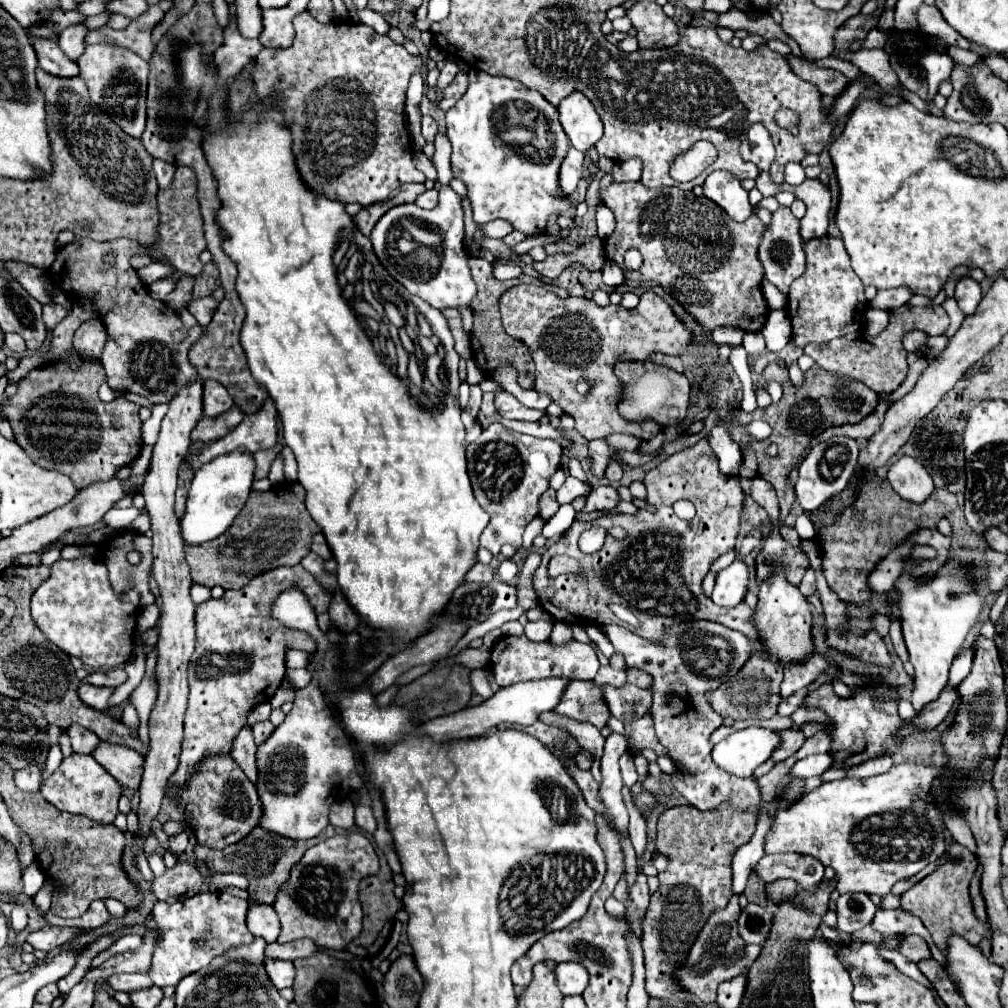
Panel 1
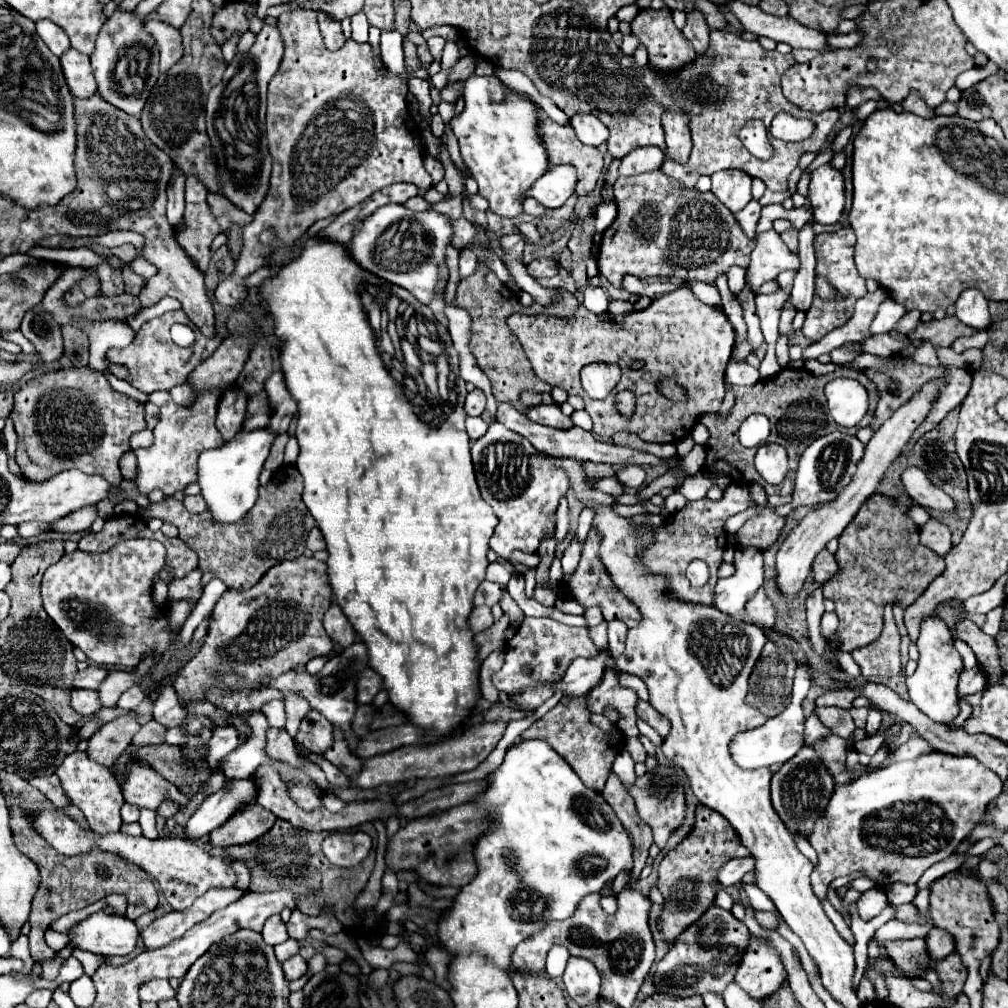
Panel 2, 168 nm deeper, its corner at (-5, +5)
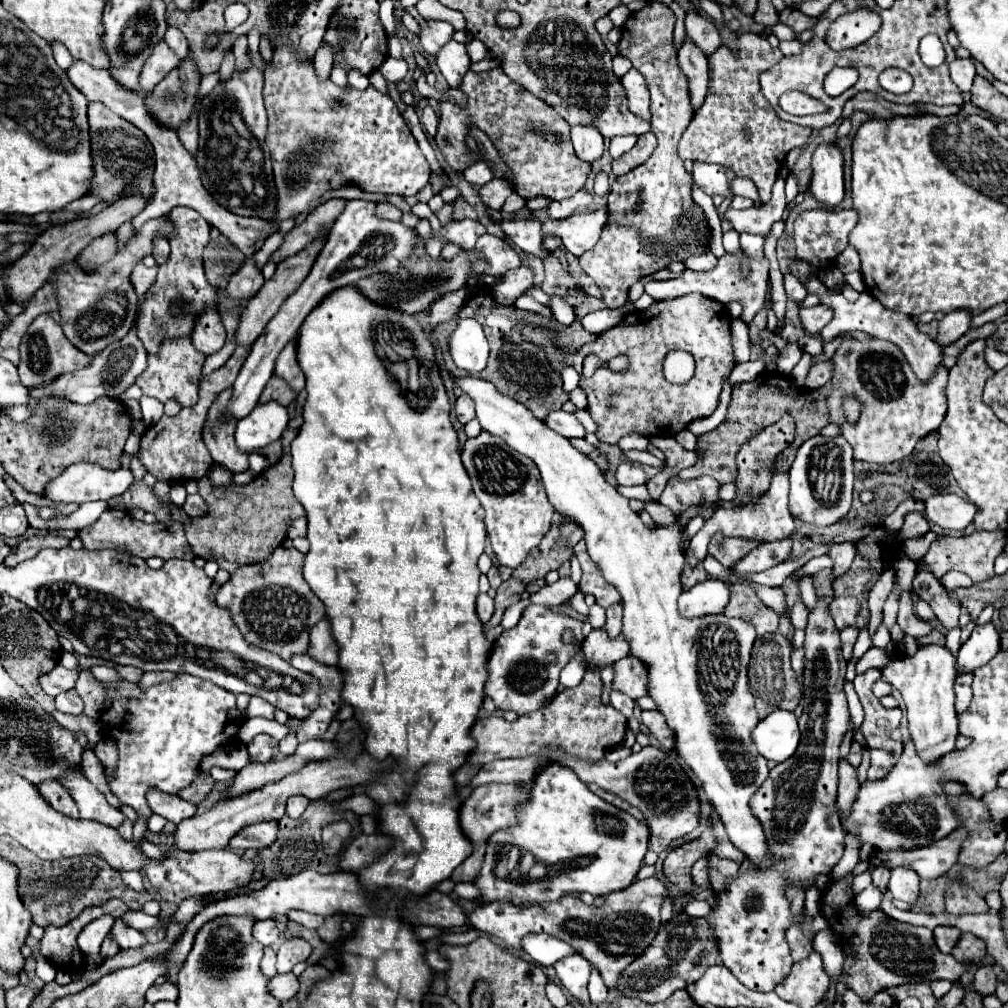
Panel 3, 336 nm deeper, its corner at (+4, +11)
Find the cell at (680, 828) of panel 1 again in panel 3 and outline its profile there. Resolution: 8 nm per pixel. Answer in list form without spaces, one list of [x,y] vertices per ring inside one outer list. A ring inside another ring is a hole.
[[[709,821],[707,831],[703,833],[701,839],[691,841],[681,845],[679,849],[669,851],[665,863],[663,863],[663,871],[667,875],[667,879],[671,883],[675,883],[683,893],[693,893],[693,881],[691,881],[691,867],[697,859],[709,855],[715,847],[715,835],[713,835],[713,825]]]

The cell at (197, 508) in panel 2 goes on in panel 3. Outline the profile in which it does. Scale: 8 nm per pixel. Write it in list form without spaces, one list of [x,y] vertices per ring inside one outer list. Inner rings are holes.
[[[187,495],[187,501],[183,505],[183,511],[191,517],[205,517],[209,515],[209,507],[201,495]]]

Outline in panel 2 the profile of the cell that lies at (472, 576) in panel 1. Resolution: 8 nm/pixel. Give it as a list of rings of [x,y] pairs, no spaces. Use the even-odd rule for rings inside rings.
[[[494,561],[494,563],[490,563],[488,569],[486,569],[486,579],[488,579],[488,581],[496,581],[496,583],[506,585],[508,579],[510,579],[510,573],[502,567],[502,563]]]

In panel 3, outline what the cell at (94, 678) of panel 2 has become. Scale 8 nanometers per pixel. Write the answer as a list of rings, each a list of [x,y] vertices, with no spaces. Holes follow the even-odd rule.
[[[57,665],[55,669],[51,669],[43,677],[39,677],[39,683],[41,683],[41,689],[49,697],[57,697],[57,695],[69,691],[75,685],[77,677],[79,677],[79,673],[75,669],[65,669],[65,667]]]

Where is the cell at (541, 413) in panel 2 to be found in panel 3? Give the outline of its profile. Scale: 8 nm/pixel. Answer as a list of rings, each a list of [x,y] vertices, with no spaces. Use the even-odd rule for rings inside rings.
[[[553,411],[547,421],[549,429],[553,429],[555,433],[567,437],[567,439],[583,439],[587,435],[585,427],[581,425],[581,421],[573,415],[573,413],[565,413],[565,411]]]

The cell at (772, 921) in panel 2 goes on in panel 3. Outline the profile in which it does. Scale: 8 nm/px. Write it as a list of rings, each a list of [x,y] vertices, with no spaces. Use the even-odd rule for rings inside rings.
[[[793,925],[789,931],[787,931],[787,941],[789,941],[789,947],[791,947],[791,957],[793,961],[801,961],[805,959],[809,953],[811,953],[811,941],[801,933],[801,929],[797,929],[797,925]]]

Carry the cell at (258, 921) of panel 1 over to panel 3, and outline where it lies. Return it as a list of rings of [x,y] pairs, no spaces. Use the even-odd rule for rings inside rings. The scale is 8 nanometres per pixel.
[[[265,919],[265,921],[257,921],[253,927],[253,937],[261,943],[261,945],[273,945],[279,939],[279,931],[273,919]]]

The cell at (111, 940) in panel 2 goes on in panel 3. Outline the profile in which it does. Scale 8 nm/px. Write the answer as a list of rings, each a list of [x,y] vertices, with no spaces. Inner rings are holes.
[[[117,921],[117,923],[113,925],[111,933],[113,933],[113,937],[117,939],[117,943],[119,943],[121,949],[137,949],[137,947],[147,945],[145,935],[143,935],[141,931],[135,931],[135,929],[131,929],[131,927],[125,927],[123,921]]]

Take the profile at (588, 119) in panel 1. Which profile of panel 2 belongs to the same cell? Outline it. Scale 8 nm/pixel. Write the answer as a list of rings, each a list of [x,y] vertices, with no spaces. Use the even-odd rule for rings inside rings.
[[[574,115],[570,119],[570,125],[584,145],[598,147],[600,143],[608,141],[606,125],[602,125],[600,119],[596,119],[596,115]]]

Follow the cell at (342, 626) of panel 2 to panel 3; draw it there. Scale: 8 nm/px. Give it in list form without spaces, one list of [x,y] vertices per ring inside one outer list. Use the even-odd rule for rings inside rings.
[[[323,619],[311,629],[311,639],[309,639],[309,657],[315,661],[321,661],[323,665],[337,665],[339,653],[337,653],[337,643],[333,641],[329,621]]]

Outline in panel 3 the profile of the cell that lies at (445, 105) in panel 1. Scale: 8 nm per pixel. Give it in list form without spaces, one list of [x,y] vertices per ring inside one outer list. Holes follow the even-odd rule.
[[[499,67],[485,73],[467,71],[459,89],[467,95],[467,105],[457,107],[453,103],[441,103],[441,121],[435,137],[445,161],[455,173],[463,173],[481,159],[467,147],[469,125],[475,125],[493,141],[503,163],[509,167],[507,177],[511,179],[513,189],[523,199],[543,195],[553,201],[563,201],[585,185],[591,165],[577,159],[573,153],[569,125],[553,107],[521,89],[521,85],[511,81]]]

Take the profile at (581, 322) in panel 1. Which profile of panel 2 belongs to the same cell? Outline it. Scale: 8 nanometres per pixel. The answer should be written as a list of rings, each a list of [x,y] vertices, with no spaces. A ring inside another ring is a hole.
[[[676,289],[672,293],[660,295],[658,299],[652,299],[652,303],[644,311],[632,311],[628,315],[610,315],[610,313],[592,313],[584,307],[584,303],[578,303],[572,317],[552,317],[552,315],[522,315],[514,313],[508,317],[510,331],[518,337],[520,345],[526,351],[526,357],[532,363],[534,373],[546,381],[552,387],[562,387],[570,395],[582,395],[584,397],[584,409],[592,417],[594,433],[602,439],[610,439],[618,431],[636,433],[642,441],[654,441],[654,443],[676,443],[678,439],[684,439],[692,427],[696,425],[698,417],[702,413],[716,413],[724,401],[724,371],[726,363],[732,355],[734,345],[734,329],[728,321],[728,317],[722,311],[716,311],[702,301],[688,289]],[[636,361],[642,361],[644,367],[634,369],[632,365]],[[588,363],[618,363],[622,367],[622,379],[610,393],[610,397],[596,401],[590,399],[586,393],[582,393],[580,383],[580,369]],[[662,377],[676,377],[678,383],[688,393],[688,403],[672,403],[664,395],[658,393],[656,383]],[[620,391],[632,391],[636,397],[636,409],[632,417],[624,417],[616,409],[616,395]]]

